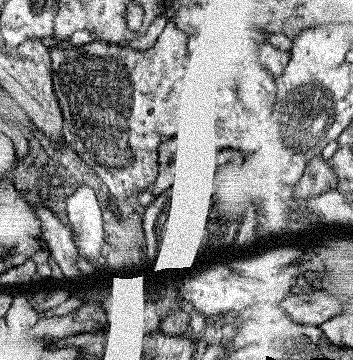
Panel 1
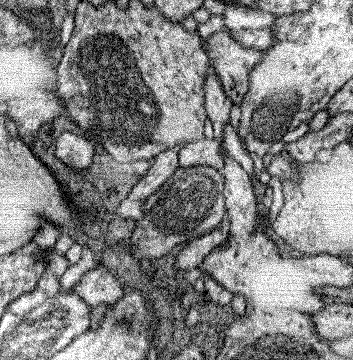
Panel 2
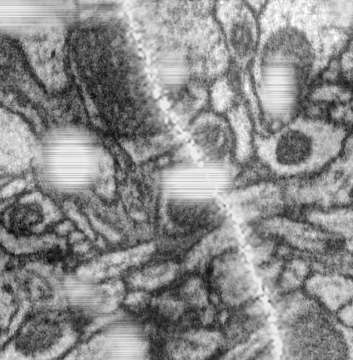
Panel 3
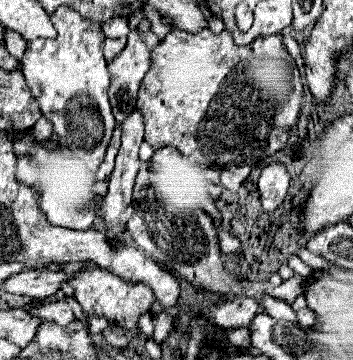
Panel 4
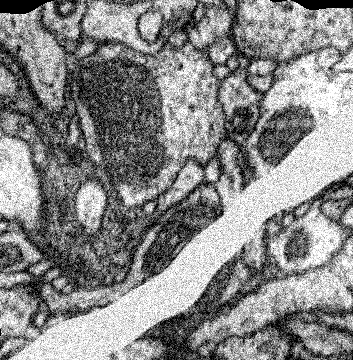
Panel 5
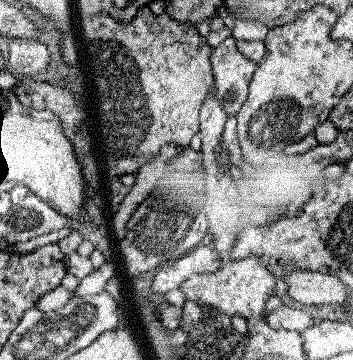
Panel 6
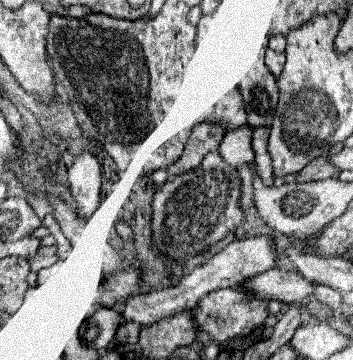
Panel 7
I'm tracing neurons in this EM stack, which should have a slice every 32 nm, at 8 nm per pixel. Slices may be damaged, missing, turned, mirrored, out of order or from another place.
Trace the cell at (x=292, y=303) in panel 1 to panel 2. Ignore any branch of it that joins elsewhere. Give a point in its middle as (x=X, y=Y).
(x=340, y=320)

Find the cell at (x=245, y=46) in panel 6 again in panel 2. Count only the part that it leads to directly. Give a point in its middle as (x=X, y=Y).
(x=259, y=39)

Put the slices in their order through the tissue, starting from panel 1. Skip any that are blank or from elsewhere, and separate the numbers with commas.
1, 7, 3, 5, 4, 6, 2

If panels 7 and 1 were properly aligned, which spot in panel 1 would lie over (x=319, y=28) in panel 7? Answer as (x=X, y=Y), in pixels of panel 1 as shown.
(x=335, y=36)

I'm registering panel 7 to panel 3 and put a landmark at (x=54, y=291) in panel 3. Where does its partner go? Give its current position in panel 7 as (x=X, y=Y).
(x=14, y=289)

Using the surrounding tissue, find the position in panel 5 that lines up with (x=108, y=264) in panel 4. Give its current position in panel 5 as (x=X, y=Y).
(x=265, y=316)

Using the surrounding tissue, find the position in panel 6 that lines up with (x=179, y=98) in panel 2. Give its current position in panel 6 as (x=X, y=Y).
(x=174, y=105)

